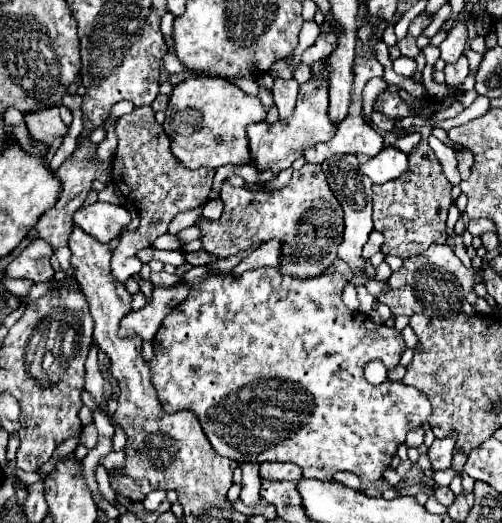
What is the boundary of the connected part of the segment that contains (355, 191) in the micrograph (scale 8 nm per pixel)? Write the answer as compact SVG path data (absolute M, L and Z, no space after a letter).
M343 154L343 156L331 156L327 158L323 164L323 172L327 176L327 182L329 182L329 188L333 190L335 198L341 202L341 208L345 212L345 230L343 230L343 242L339 244L337 248L337 256L341 260L345 260L351 270L359 276L363 276L363 268L365 268L365 262L361 258L361 248L363 244L367 242L371 230L373 230L373 222L371 222L371 214L373 214L373 204L371 204L371 196L373 196L373 190L371 190L371 180L359 172L359 162L353 154Z

